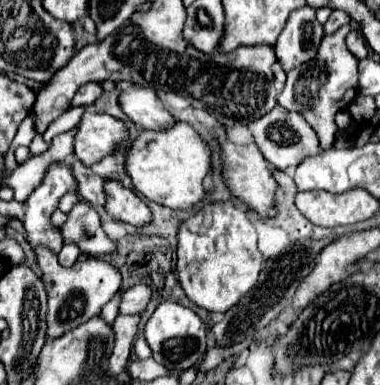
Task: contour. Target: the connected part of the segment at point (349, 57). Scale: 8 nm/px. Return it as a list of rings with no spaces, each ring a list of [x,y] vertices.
[[[344,25],[338,31],[324,35],[318,47],[318,55],[312,61],[288,71],[288,81],[282,89],[282,97],[278,95],[278,103],[282,107],[288,111],[298,111],[314,127],[322,149],[328,149],[334,143],[334,133],[338,131],[334,123],[336,111],[346,109],[358,95],[358,59],[348,51],[344,43],[344,35],[348,35],[350,29],[350,25]]]

